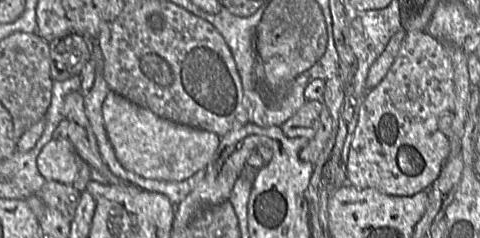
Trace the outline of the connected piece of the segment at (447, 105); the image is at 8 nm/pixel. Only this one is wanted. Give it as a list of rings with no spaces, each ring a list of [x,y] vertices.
[[[410,30],[399,48],[399,52],[382,81],[366,94],[358,115],[358,121],[354,130],[353,140],[347,159],[347,177],[351,185],[360,188],[373,187],[386,194],[395,196],[411,196],[430,186],[439,177],[443,165],[450,153],[450,140],[444,135],[438,127],[438,119],[445,111],[454,111],[455,109],[455,86],[454,86],[454,70],[451,59],[446,51],[443,42],[429,34],[427,31]]]

